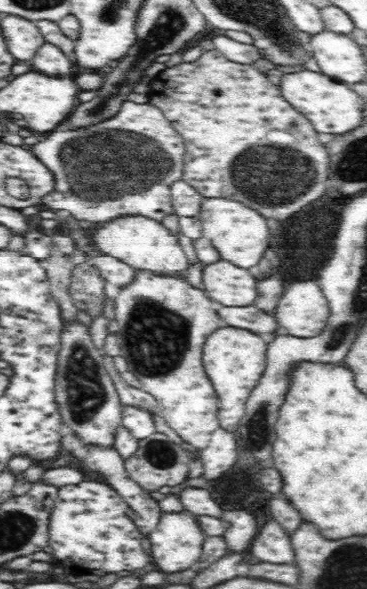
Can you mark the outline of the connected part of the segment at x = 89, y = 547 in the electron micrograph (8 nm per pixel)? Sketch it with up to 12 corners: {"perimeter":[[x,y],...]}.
{"perimeter":[[107,482],[58,489],[49,546],[67,568],[149,564]]}

